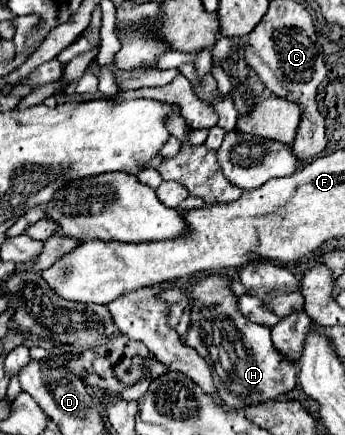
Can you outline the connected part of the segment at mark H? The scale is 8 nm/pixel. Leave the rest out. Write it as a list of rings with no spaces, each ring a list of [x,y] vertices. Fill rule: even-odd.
[[[211,274],[211,276],[199,278],[191,286],[189,296],[193,300],[193,306],[191,306],[191,312],[189,312],[191,322],[189,322],[189,332],[187,332],[187,340],[185,342],[191,348],[195,348],[197,354],[201,358],[205,358],[205,362],[211,366],[213,382],[215,382],[215,386],[219,390],[221,400],[227,406],[245,408],[245,406],[251,406],[251,404],[277,400],[279,394],[287,394],[287,392],[291,392],[295,388],[295,384],[297,384],[297,364],[289,356],[277,352],[277,348],[273,346],[271,336],[269,336],[269,326],[255,324],[255,322],[247,320],[239,312],[237,296],[231,292],[231,280],[227,276]]]

